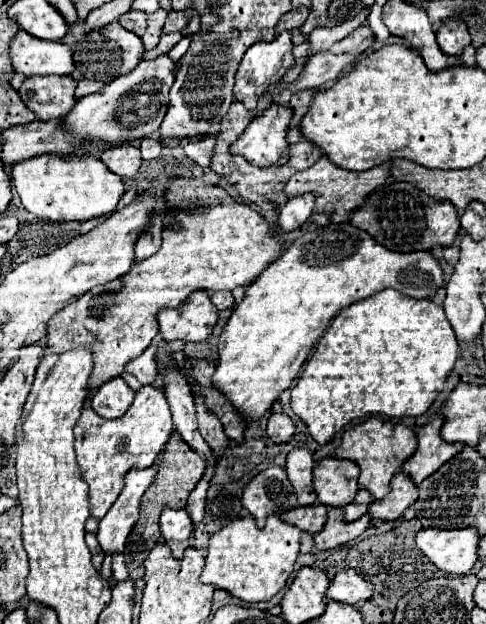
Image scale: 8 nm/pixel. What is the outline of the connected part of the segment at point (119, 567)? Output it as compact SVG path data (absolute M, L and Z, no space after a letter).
M117 553L113 555L113 577L115 581L121 581L121 579L127 579L127 569L125 569L125 563L123 563L123 553Z

